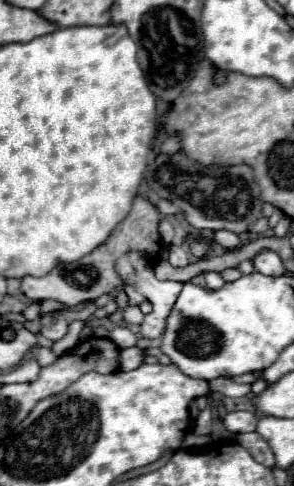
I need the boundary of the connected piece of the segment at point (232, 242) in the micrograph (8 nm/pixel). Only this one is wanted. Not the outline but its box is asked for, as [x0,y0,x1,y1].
[213,231,241,251]

